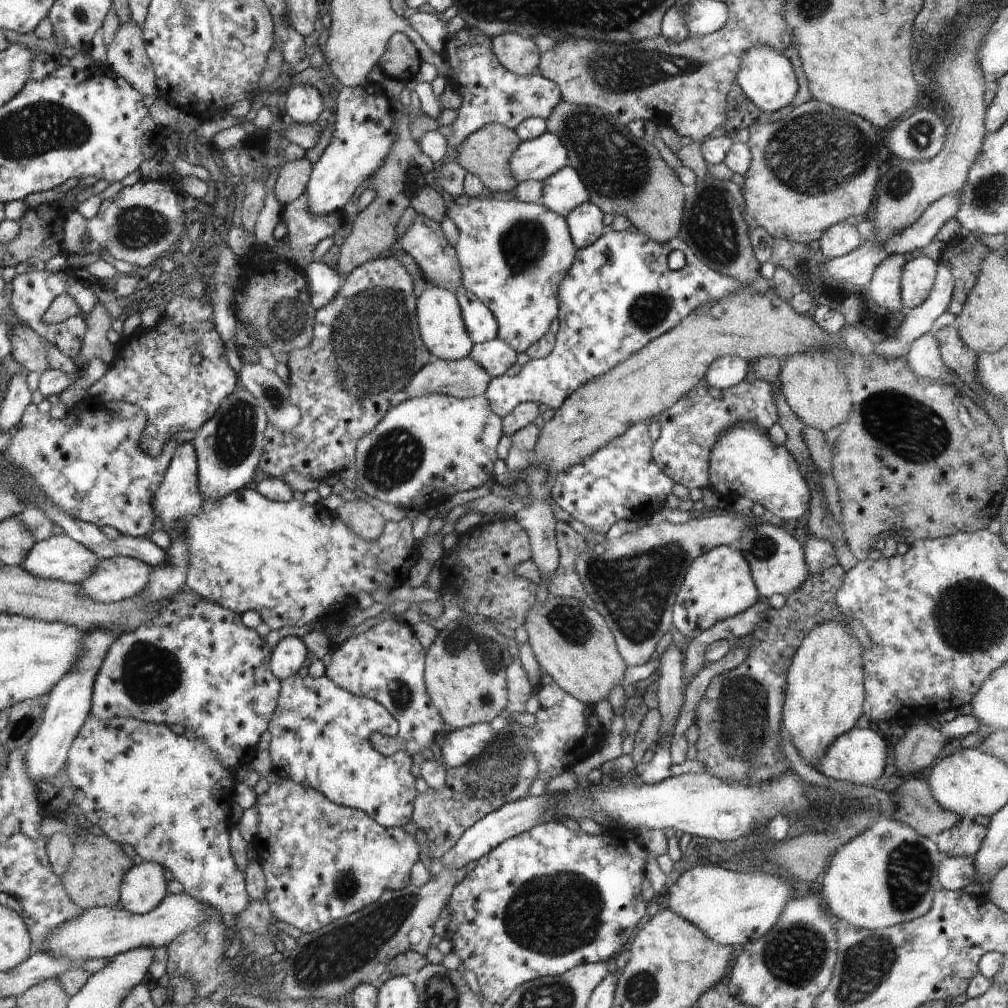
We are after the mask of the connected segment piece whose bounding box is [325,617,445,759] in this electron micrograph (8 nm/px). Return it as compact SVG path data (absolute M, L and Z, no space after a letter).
M398 617L386 619L364 633L350 636L340 646L334 645L330 665L325 667L325 676L350 694L381 703L397 720L400 729L396 737L380 732L370 734L373 749L383 756L404 750L410 757L418 759L418 752L432 746L434 738L444 730L445 720L424 688L424 648L420 656L420 642L411 626Z

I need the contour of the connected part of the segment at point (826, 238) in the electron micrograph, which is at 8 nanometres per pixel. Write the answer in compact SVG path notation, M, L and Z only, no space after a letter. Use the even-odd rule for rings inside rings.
M842 221L830 226L820 240L820 251L827 259L840 258L859 248L864 240L856 230L856 225Z

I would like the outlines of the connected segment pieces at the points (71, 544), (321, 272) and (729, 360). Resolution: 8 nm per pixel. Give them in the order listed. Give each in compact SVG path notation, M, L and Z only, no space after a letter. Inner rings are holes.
M60 534L36 541L22 566L40 578L81 584L93 576L100 564L101 559L88 547L75 542L68 535Z
M321 260L310 262L303 273L313 308L318 310L326 306L328 302L332 302L343 282L340 274Z
M720 356L706 368L703 383L716 388L727 390L746 379L750 371L750 363L734 356Z

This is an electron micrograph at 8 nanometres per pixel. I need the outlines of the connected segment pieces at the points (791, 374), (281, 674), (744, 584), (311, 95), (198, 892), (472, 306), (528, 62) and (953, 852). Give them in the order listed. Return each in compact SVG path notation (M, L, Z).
M806 352L794 354L782 360L779 390L783 393L788 406L798 419L826 434L833 428L844 425L852 411L851 394L848 390L846 376L838 366L836 358L829 352Z
M290 636L282 638L274 648L273 674L282 680L295 676L303 668L302 664L306 656L308 656L308 650L300 638Z
M730 545L718 546L698 556L690 564L672 606L673 627L689 641L714 624L742 614L760 599L762 598L742 552Z
M296 84L286 92L285 119L302 125L313 125L322 112L322 98L314 86Z
M91 715L69 751L65 769L76 791L75 807L82 810L89 822L99 826L107 838L132 846L139 861L164 866L187 894L209 903L221 914L238 915L249 906L245 873L233 858L232 846L228 846L228 820L235 803L232 800L235 772L225 766L218 752L208 744L176 736L168 725L125 717L101 720Z
M463 286L458 288L456 296L473 343L484 343L497 338L498 328L492 312Z
M517 33L500 34L493 38L493 52L506 70L521 76L537 73L541 53L530 38Z
M961 818L956 826L934 838L936 847L946 856L975 856L982 848L987 827L980 826L971 818Z

